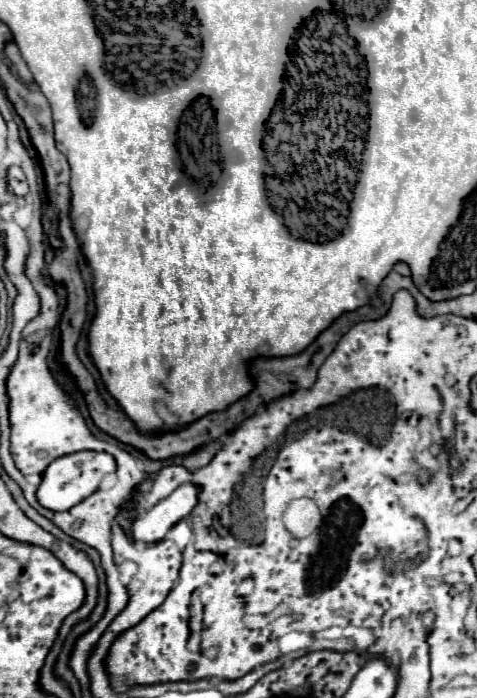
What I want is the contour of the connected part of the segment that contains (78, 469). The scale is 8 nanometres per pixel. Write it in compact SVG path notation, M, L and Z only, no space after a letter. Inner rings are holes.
M79 451L71 455L63 455L55 459L43 473L39 489L37 489L37 501L51 511L67 511L69 507L77 505L85 497L89 497L97 487L103 475L115 471L115 459L109 453L99 451Z

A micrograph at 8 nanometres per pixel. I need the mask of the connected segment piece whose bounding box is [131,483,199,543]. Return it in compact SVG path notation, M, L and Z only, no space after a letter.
M187 483L177 487L169 497L161 499L149 511L135 517L131 523L131 533L137 541L159 541L167 531L183 517L191 513L197 503L197 487Z

